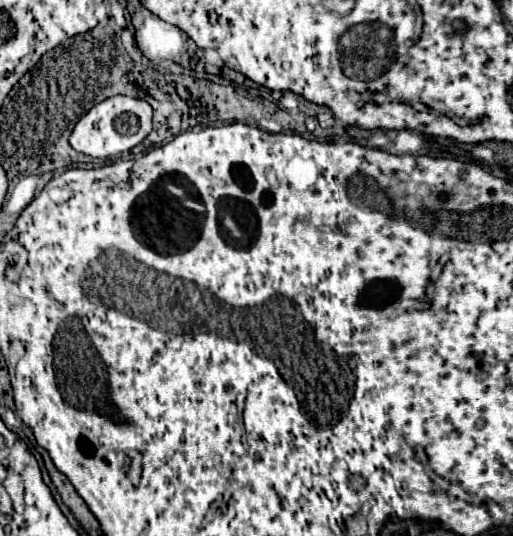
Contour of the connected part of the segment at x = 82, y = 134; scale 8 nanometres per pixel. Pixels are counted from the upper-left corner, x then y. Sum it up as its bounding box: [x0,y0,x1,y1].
[70,96,152,160]

